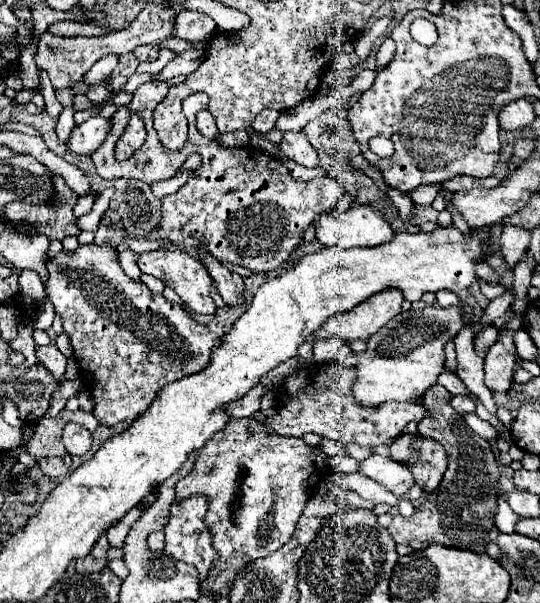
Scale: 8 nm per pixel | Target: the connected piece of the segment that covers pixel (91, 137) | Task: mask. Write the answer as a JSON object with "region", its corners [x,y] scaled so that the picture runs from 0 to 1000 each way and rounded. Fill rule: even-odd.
{"region":[[[176,191],[143,207],[128,227],[128,247],[146,257],[172,257],[206,224],[206,197]]]}

